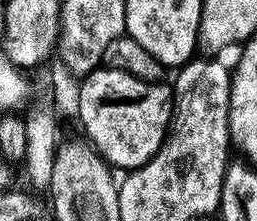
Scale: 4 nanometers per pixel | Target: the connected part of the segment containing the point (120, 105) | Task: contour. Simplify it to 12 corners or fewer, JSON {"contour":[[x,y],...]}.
{"contour":[[103,66],[76,112],[113,169],[141,168],[172,120],[173,85]]}

